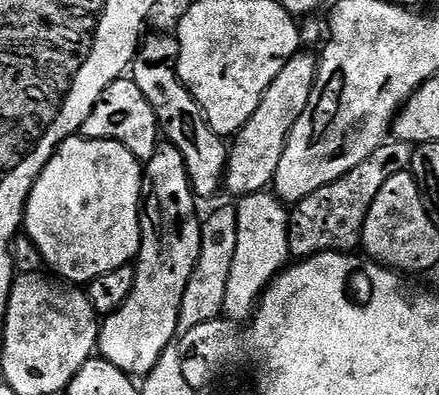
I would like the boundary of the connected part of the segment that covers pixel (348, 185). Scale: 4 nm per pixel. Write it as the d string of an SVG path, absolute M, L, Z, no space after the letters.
M393 138L384 142L362 165L350 169L346 177L338 177L330 185L310 193L301 203L291 208L288 217L288 250L297 260L309 259L312 255L320 255L324 251L353 250L352 246L360 243L360 235L364 232L366 213L370 213L370 205L374 205L374 197L398 173L409 170L412 165L413 144L404 143Z

